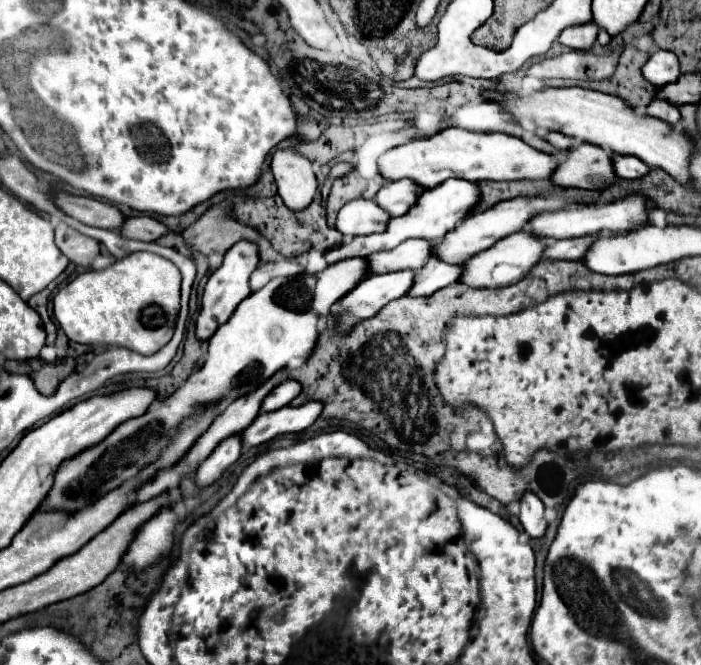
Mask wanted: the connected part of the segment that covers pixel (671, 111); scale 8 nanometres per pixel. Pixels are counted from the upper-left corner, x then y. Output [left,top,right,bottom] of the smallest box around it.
[646,100,680,126]

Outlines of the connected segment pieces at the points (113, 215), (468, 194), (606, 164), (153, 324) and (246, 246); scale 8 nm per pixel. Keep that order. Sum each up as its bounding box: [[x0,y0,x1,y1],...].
[[56,194,126,232],[324,180,482,264],[552,144,616,190],[54,252,180,354],[196,240,260,340]]

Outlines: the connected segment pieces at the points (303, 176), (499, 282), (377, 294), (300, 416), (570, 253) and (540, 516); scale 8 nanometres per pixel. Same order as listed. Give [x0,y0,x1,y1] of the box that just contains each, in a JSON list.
[[270,150,318,210],[460,230,546,288],[336,270,414,332],[242,402,322,446],[544,236,596,260],[520,492,548,538]]

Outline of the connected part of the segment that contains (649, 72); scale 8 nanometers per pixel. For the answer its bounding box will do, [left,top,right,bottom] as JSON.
[642,50,680,86]

